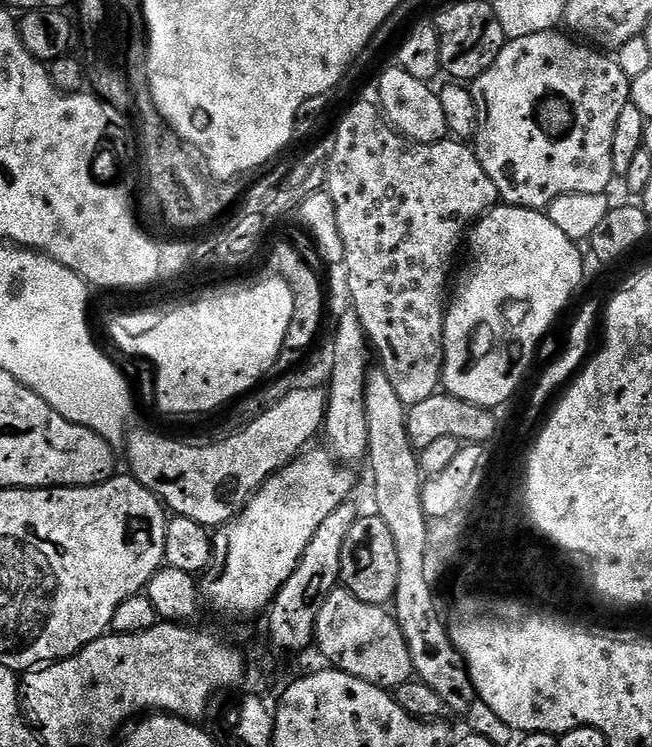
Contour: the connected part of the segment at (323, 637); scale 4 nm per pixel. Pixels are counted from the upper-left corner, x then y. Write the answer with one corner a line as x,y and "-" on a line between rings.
337,586
320,604
316,615
315,647
325,656
327,663
333,668
346,674
354,674
354,678
362,678
362,682
370,682
370,686
378,686
385,690
394,690
406,681
413,679
410,652
407,650
406,640
396,617
387,607
379,604
367,604
343,586

